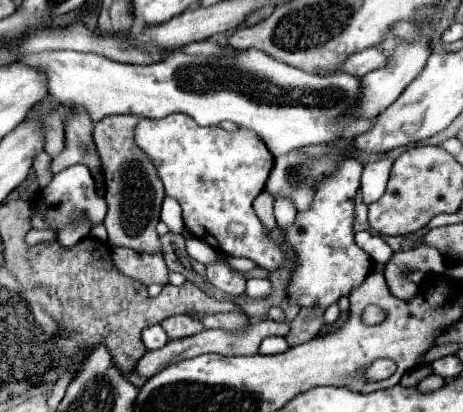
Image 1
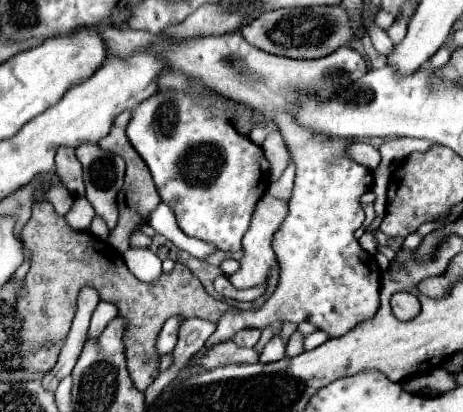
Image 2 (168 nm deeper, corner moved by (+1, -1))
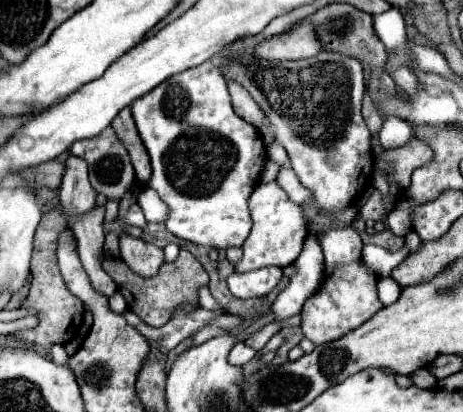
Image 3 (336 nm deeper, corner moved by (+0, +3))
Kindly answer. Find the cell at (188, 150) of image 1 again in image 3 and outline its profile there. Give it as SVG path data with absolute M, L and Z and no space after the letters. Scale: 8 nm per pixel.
M205 61L193 69L173 75L171 79L157 85L147 95L139 97L131 105L139 135L151 155L153 175L147 187L155 189L161 201L169 207L165 227L179 239L213 247L241 247L251 231L251 215L247 199L253 193L259 173L265 165L267 153L261 141L259 129L241 119L231 105L227 83L219 67Z

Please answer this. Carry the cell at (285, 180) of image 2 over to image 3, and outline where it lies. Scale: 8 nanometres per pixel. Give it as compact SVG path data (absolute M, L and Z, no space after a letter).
M273 143L273 145L269 147L267 155L269 155L273 161L277 161L281 167L289 167L289 165L291 165L291 163L289 163L289 157L287 157L287 151L285 151L281 145L277 145L277 143Z

